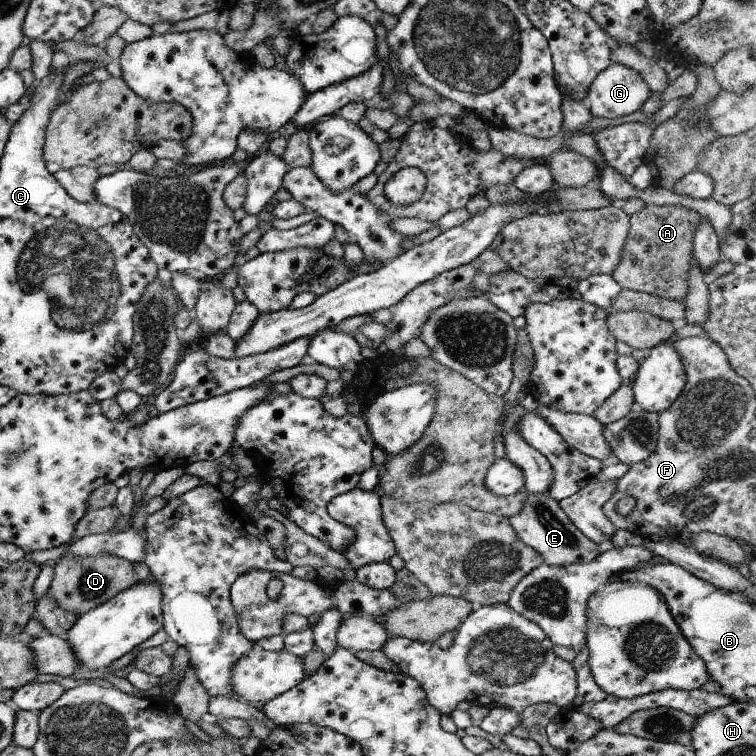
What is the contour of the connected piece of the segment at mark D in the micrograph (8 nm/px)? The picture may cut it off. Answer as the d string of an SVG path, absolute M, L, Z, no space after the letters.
M106 553L77 558L60 557L53 566L54 576L45 594L54 599L60 608L74 613L77 617L100 606L136 582L133 563Z

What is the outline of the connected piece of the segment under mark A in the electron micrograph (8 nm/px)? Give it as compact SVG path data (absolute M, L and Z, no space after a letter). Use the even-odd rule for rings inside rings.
M645 204L628 217L627 238L619 264L610 274L621 289L639 291L667 300L683 301L689 290L689 263L692 257L693 232L702 218L696 211L681 205Z

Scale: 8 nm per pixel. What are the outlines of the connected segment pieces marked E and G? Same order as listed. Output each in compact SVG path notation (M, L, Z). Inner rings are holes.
M525 491L525 494L527 496L523 496L523 506L519 508L519 512L509 516L507 522L523 544L530 546L541 555L543 563L549 566L559 566L591 562L598 555L597 544L587 540L583 533L571 524L571 520L559 508L558 501L553 500L547 493L532 494Z
M611 62L587 89L585 101L597 118L619 118L639 111L651 92L637 72Z

